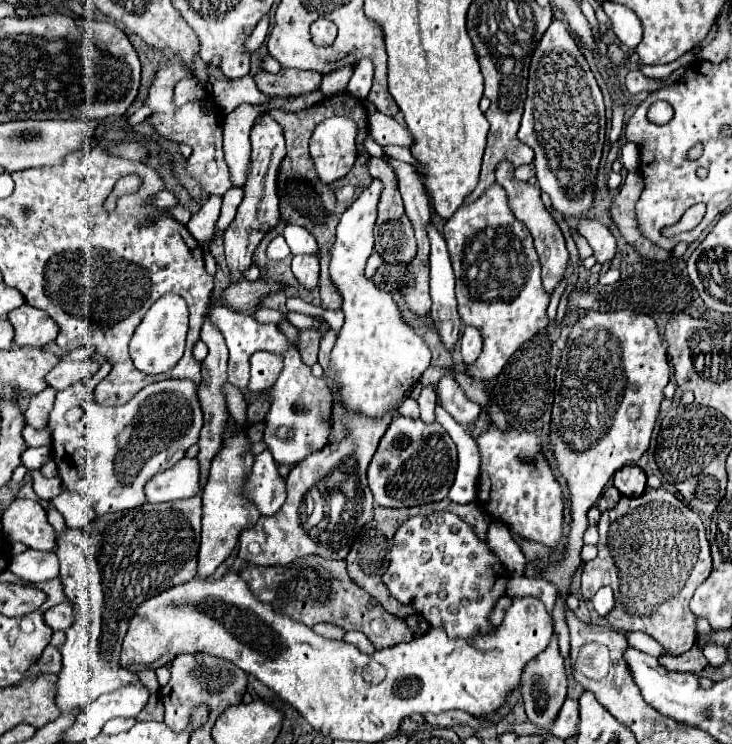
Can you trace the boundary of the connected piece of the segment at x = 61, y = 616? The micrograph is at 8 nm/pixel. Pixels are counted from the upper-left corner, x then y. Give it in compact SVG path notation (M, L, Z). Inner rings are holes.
M65 600L57 606L53 606L51 610L45 612L45 622L53 628L53 630L67 630L73 624L75 616L73 616L73 606Z

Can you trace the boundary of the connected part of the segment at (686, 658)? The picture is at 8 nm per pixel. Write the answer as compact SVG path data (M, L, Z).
M693 646L689 652L685 652L683 656L661 656L659 662L673 670L673 672L693 672L693 674L701 674L705 666L709 666L707 658L703 656L699 646Z

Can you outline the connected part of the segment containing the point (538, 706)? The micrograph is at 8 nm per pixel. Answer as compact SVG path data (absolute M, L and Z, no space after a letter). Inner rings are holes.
M553 636L545 652L541 652L535 660L527 664L523 672L521 692L523 692L523 706L527 712L527 718L541 728L549 728L549 724L553 724L553 720L557 718L557 712L561 710L561 704L565 702L565 696L567 696L567 676L565 676L563 658L557 648L557 636Z

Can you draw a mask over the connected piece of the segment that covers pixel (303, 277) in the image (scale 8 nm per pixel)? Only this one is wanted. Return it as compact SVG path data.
M293 256L293 274L309 290L319 284L319 258L317 256Z

